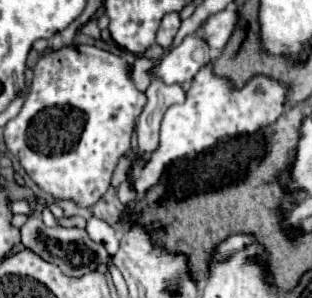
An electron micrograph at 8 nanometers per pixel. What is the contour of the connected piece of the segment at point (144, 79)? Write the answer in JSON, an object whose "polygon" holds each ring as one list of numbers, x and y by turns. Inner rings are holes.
{"polygon":[[136,58,134,66,132,66,132,74,134,74,134,82,136,82,136,88,140,92,144,92,150,84,150,78,148,78,148,66,152,66,154,60,148,60,148,58]]}

